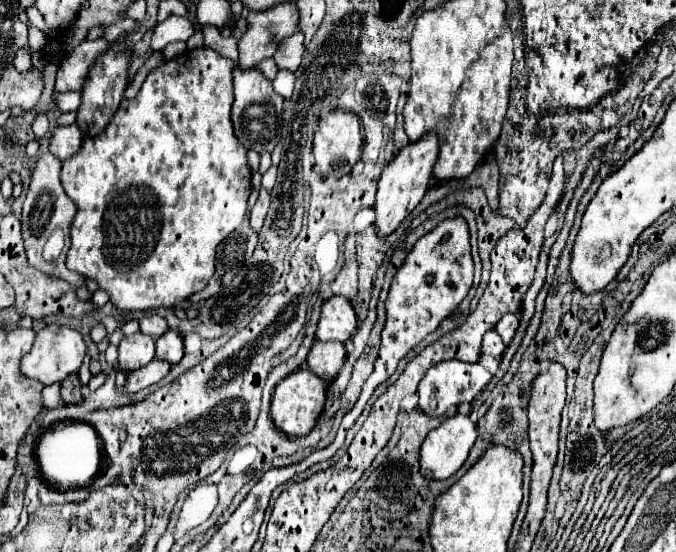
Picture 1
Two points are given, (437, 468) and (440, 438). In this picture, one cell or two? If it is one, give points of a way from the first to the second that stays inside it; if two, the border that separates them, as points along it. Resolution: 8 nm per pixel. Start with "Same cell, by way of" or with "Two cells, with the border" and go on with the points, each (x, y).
Same cell, by way of (440, 453)

